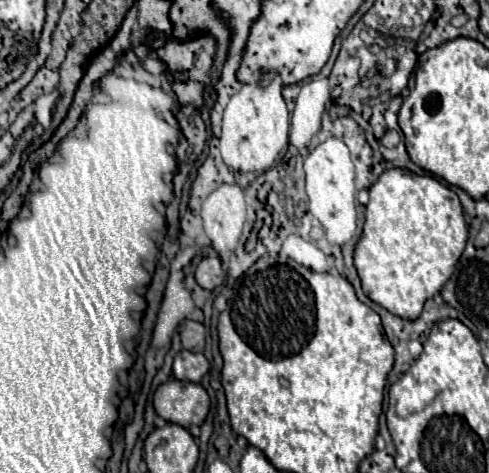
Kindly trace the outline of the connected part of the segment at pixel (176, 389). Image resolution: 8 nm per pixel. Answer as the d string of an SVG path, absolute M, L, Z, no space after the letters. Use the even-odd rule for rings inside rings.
M168 380L162 386L158 386L158 390L154 392L154 408L158 412L158 416L162 416L166 422L178 424L188 428L190 424L202 424L206 414L210 412L210 396L208 392L200 386L200 384L190 384L190 382L182 382L182 380Z

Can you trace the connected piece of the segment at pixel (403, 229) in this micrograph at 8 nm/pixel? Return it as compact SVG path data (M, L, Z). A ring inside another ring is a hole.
M402 168L386 170L370 186L366 222L356 246L354 264L366 296L394 316L416 320L424 302L450 280L464 252L468 228L458 196L432 176L416 176Z

